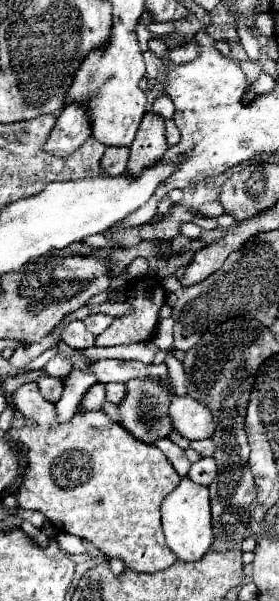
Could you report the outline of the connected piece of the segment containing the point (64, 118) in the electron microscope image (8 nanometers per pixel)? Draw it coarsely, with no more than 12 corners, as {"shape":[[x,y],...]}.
{"shape":[[70,104],[44,144],[52,156],[68,156],[91,133],[84,108]]}

